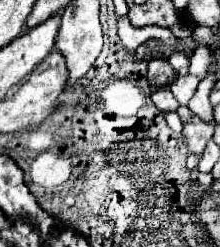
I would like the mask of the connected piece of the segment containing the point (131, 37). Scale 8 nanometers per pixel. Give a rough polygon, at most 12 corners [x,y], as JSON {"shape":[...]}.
{"shape":[[127,16],[117,18],[119,38],[135,52],[143,42],[157,38],[177,46],[171,30],[135,28]]}

